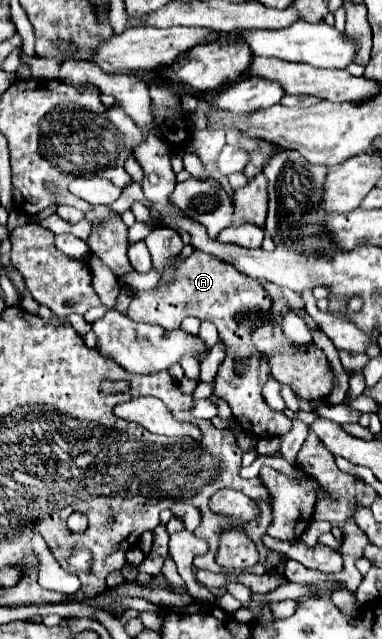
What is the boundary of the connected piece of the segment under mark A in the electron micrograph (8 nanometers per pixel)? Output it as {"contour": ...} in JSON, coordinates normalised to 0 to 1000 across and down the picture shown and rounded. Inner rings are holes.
{"contour":[[[510,393],[458,421],[458,433],[421,449],[385,455],[359,455],[338,477],[338,499],[421,509],[432,515],[469,515],[469,505],[484,496],[516,496],[526,502],[552,502],[573,527],[594,540],[594,559],[579,568],[563,590],[563,618],[589,624],[610,643],[610,653],[636,665],[647,678],[694,684],[694,681],[746,681],[762,674],[767,659],[715,643],[683,621],[683,606],[704,593],[699,565],[673,559],[668,543],[657,540],[657,515],[699,499],[709,471],[688,455],[683,443],[626,427],[615,418],[552,402],[531,393]]]}

